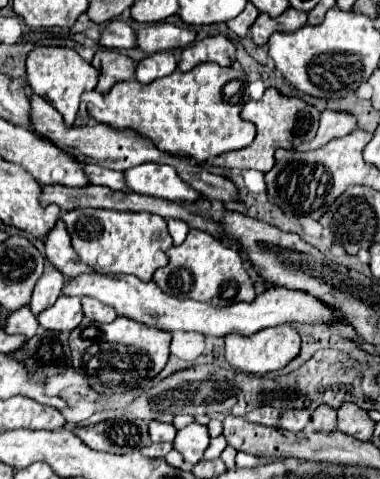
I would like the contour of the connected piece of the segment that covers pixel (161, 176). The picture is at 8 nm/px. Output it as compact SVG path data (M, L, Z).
M146 162L124 170L126 186L138 194L148 194L174 202L194 202L200 194L180 180L178 172L168 164Z

